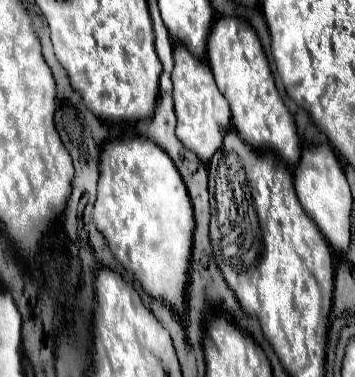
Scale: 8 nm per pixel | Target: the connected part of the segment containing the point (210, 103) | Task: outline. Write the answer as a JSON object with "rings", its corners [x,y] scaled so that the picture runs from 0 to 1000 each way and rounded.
{"rings":[[[515,117],[487,122],[493,143],[493,175],[487,175],[487,265],[493,265],[493,302],[499,302],[499,366],[521,393],[532,393],[544,408],[555,408],[572,435],[594,424],[594,414],[623,393],[628,350],[651,329],[651,292],[634,265],[634,255],[617,244],[594,180],[532,143],[532,133]]]}

